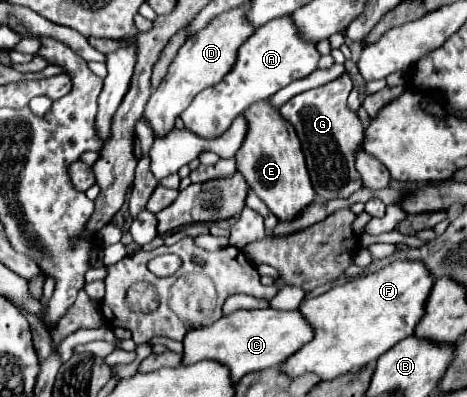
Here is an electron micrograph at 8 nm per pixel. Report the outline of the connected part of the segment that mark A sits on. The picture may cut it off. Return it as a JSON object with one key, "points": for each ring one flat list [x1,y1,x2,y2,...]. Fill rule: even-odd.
{"points":[[290,16,270,20,238,48,238,60,226,78,212,88,202,90,180,118,194,134,200,134,202,138,216,138,216,134,224,134,234,118,248,110,254,102,266,100,290,82,312,74,318,68,318,58,320,54,316,46,298,36]]}

